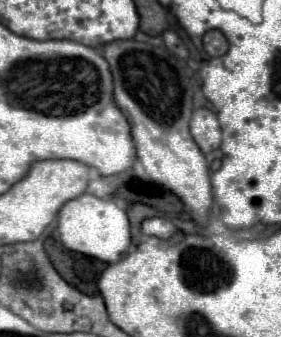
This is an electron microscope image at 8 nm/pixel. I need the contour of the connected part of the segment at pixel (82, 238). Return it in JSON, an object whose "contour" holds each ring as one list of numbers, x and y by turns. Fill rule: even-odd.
{"contour":[[82,193,76,199,70,199,68,203,64,203,56,219,58,219,60,243,70,251,76,251,76,253,82,253,82,255,106,261,106,263,116,263,126,255,130,247,128,215,110,199,100,199,96,195]]}

